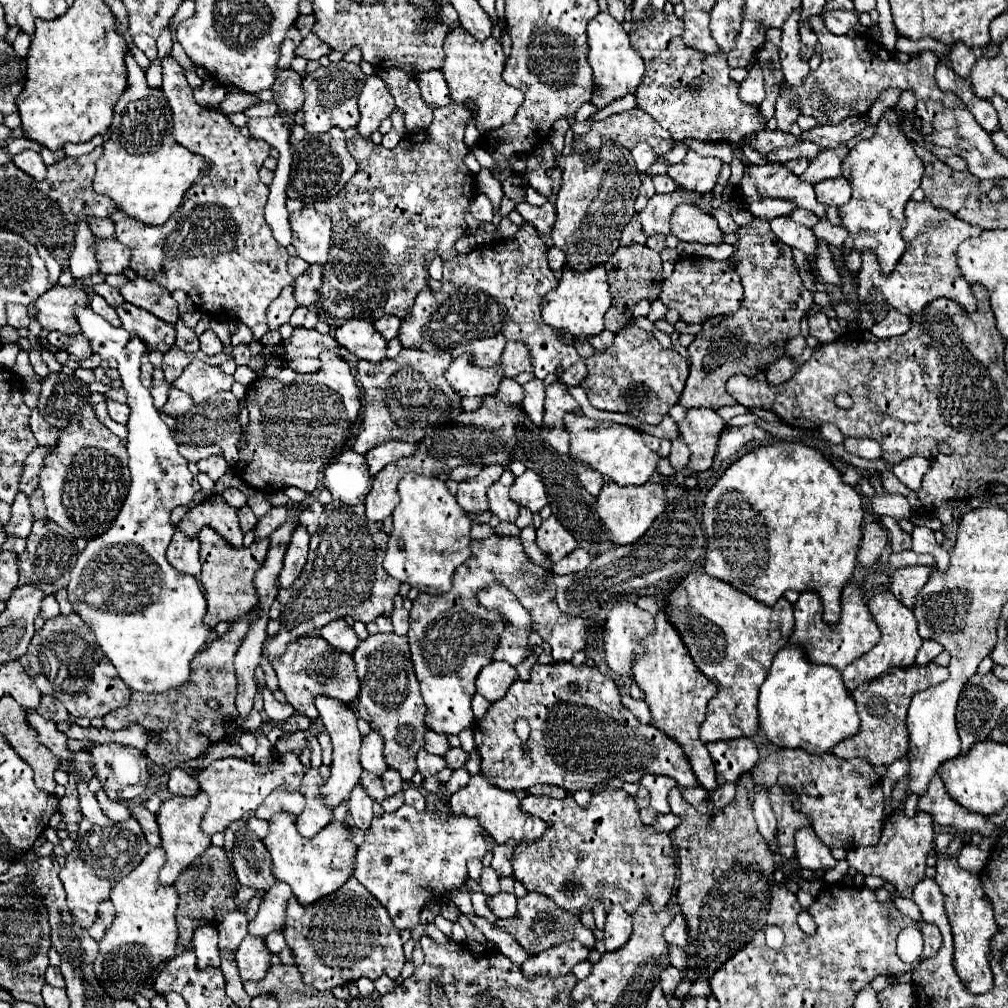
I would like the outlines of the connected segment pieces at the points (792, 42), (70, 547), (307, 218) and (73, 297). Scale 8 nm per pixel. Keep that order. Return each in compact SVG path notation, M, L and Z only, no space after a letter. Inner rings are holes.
M796 8L786 24L782 26L782 52L780 52L780 60L782 60L782 70L786 76L786 82L790 86L800 86L806 78L806 74L810 72L810 66L806 60L802 60L802 52L800 52L800 34L798 34L798 26L800 26L800 8Z
M36 488L34 494L30 496L30 508L34 516L32 532L26 538L26 550L18 556L18 570L20 574L34 586L44 588L48 594L54 594L60 588L66 588L70 580L70 572L74 568L74 560L78 556L76 548L76 538L72 538L64 528L58 528L48 516L46 516L46 506L42 500L42 490ZM54 586L54 590L50 590Z
M304 206L300 212L290 214L290 228L292 246L298 250L298 256L308 264L326 264L332 242L330 218L312 206Z
M76 280L72 286L54 286L46 294L42 294L36 302L36 320L48 332L62 332L62 334L80 334L80 326L74 318L76 306L86 306L88 296L82 284Z

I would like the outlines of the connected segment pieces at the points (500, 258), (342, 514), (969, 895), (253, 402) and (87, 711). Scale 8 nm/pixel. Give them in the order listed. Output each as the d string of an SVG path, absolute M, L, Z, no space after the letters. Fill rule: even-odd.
M522 224L522 230L510 240L498 240L488 246L476 246L468 254L458 254L450 260L442 260L442 266L442 288L432 290L430 286L426 286L422 292L418 292L414 306L402 318L398 332L402 348L414 348L436 354L440 350L454 350L462 346L466 352L470 352L470 362L478 366L494 366L500 362L502 348L506 346L506 342L524 340L524 344L530 348L536 378L544 380L546 374L556 374L566 386L580 386L584 382L586 364L582 356L576 352L574 344L564 344L564 340L558 340L560 336L548 324L544 324L540 316L542 296L546 296L546 292L552 290L558 284L558 280L548 268L546 244L540 240L538 232L530 224Z
M332 502L324 506L318 532L310 540L310 552L302 574L290 588L282 588L276 596L282 606L280 622L288 622L290 628L282 628L276 638L266 638L264 654L268 660L282 656L288 642L310 636L336 618L350 616L368 624L392 612L392 600L398 594L400 582L382 568L388 544L388 534L382 528L384 524L366 520L364 504L346 506L342 502Z
M940 856L936 864L936 884L944 894L944 908L948 914L948 922L954 938L954 970L958 970L960 980L972 994L984 994L990 986L994 986L992 970L988 964L990 956L990 940L998 932L994 922L994 912L988 896L984 896L980 888L978 874L962 870L956 858Z
M322 352L322 368L314 374L296 374L292 384L256 378L246 390L250 422L244 430L246 448L238 452L240 478L266 492L298 486L306 492L318 488L318 476L340 454L350 438L352 424L362 408L360 390L348 362L334 352Z
M76 612L46 620L42 630L34 634L28 652L20 658L20 664L36 682L38 690L60 700L70 716L102 718L124 708L132 694L120 678L114 678L114 666L104 656L102 648L98 644L92 646L92 632Z

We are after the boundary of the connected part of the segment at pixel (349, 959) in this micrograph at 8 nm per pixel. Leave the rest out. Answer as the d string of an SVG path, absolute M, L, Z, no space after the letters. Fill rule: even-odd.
M354 876L334 894L320 898L316 904L300 906L296 898L290 898L282 934L292 950L294 966L300 970L302 982L320 992L362 976L376 980L386 974L396 980L406 962L400 932L392 926L386 908L378 904Z

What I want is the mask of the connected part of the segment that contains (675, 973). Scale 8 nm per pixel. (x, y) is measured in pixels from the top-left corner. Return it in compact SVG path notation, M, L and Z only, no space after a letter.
M668 966L662 970L662 976L660 976L660 988L666 992L666 996L670 996L674 992L674 988L682 982L682 976L680 976L680 970L674 968L674 966Z

